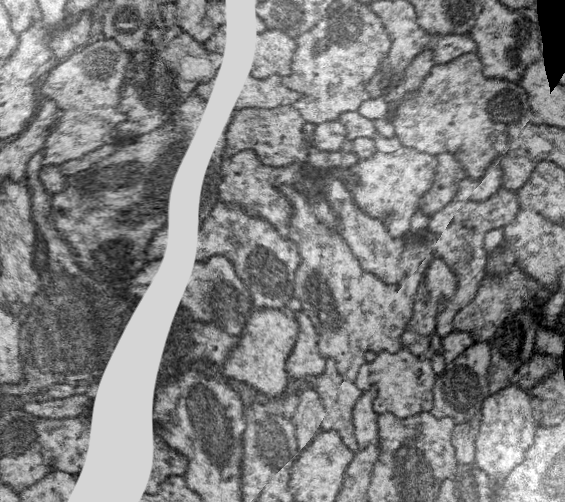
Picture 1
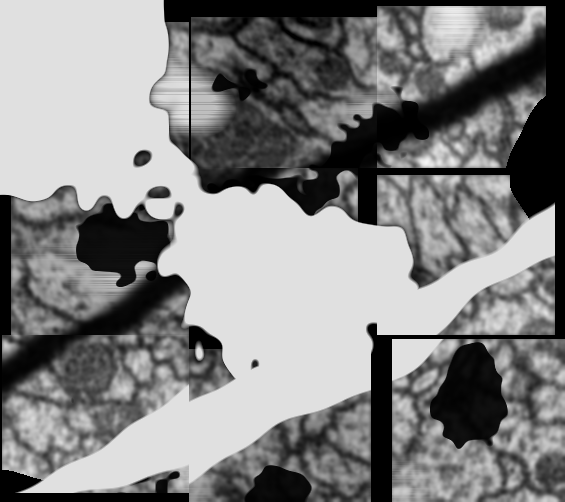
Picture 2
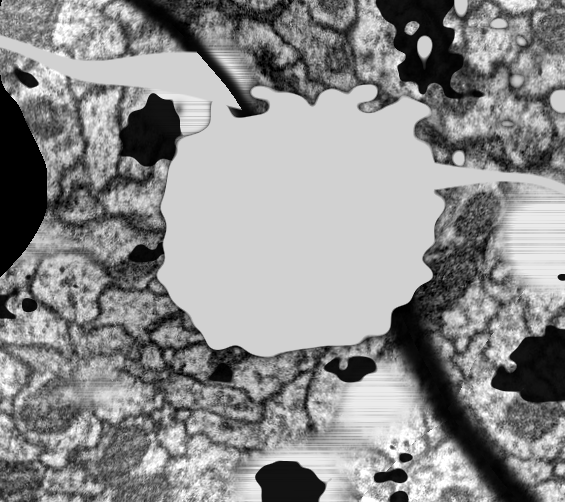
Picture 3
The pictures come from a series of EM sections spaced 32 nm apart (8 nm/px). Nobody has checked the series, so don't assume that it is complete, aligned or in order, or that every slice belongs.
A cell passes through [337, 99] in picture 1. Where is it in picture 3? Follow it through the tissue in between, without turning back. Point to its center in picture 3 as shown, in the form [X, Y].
[520, 412]

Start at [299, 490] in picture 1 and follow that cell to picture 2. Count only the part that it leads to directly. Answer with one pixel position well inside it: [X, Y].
[63, 285]

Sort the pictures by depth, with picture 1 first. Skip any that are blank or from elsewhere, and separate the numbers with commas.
1, 2, 3

